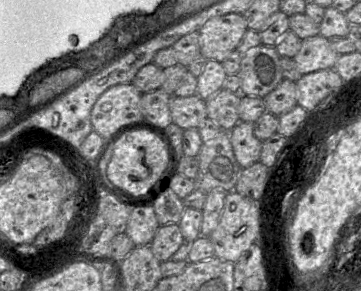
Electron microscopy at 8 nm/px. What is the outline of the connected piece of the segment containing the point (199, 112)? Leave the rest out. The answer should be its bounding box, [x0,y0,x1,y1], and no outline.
[172,95,207,130]

